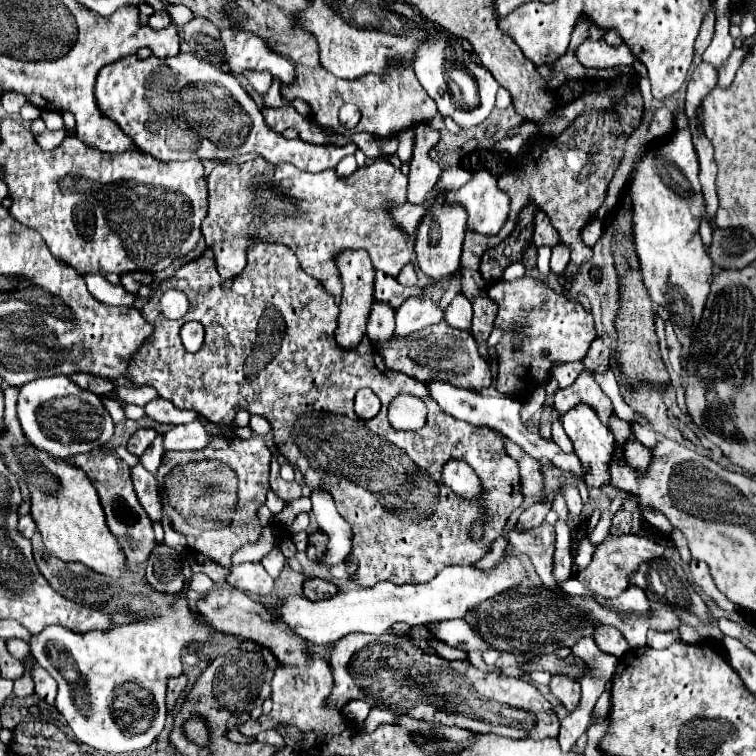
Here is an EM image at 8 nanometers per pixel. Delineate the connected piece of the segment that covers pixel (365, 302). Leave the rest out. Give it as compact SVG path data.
M341 250L335 256L335 266L339 270L339 278L343 284L343 298L341 298L341 314L339 314L339 326L337 326L337 342L341 348L347 348L351 344L357 344L361 336L365 336L367 316L373 304L373 278L375 270L369 260L369 254L365 250Z

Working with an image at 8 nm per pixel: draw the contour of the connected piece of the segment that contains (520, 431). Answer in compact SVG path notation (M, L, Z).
M425 382L425 386L429 388L431 396L437 400L437 404L441 406L441 410L445 410L447 414L451 414L453 418L459 418L459 420L465 420L473 426L487 426L487 428L493 428L501 434L505 434L507 438L511 438L517 446L521 446L527 454L537 459L541 457L549 458L553 463L553 466L557 466L561 472L567 472L567 474L573 474L573 476L579 476L581 480L585 480L585 476L589 474L589 470L579 462L579 458L575 454L565 454L559 446L555 446L553 442L541 438L540 435L527 432L523 422L519 420L519 410L521 410L521 402L515 400L515 398L503 398L501 396L485 396L481 392L475 392L475 390L465 390L465 388L455 388L447 382Z

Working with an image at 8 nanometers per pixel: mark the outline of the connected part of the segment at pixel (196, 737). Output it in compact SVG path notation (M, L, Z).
M191 718L191 722L187 722L187 738L199 744L207 744L207 726L203 726L201 718Z

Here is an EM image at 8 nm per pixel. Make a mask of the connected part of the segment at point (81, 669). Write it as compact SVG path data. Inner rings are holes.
M185 555L180 560L185 584L171 604L173 612L109 630L89 630L85 634L75 634L61 626L47 626L43 632L31 636L33 658L59 684L55 708L71 726L77 742L95 748L95 752L123 754L147 748L163 730L167 718L165 680L181 674L181 650L187 646L227 644L225 634L215 632L213 638L209 626L191 616L187 592L193 572Z

